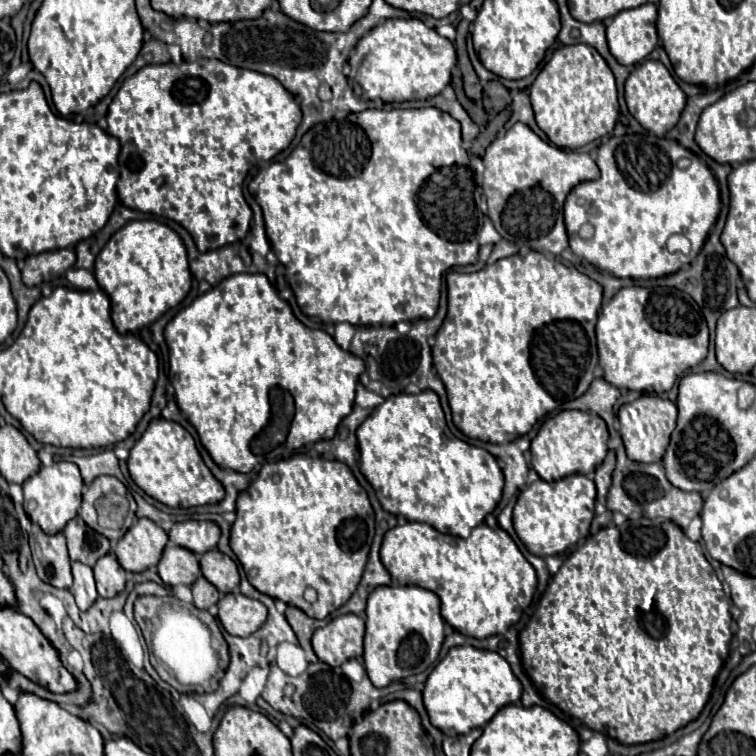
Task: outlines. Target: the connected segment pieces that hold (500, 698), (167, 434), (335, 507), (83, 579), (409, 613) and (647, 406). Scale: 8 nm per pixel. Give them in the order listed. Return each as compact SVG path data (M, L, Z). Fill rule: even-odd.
M474 646L450 648L444 660L430 672L424 688L424 706L430 722L446 736L468 734L472 728L482 728L506 704L518 702L522 684L512 674L510 664L496 652L478 650Z
M158 418L152 420L142 438L134 444L128 458L128 472L132 480L154 500L166 506L194 508L204 504L218 504L224 498L222 484L208 472L202 462L194 438L176 422Z
M295 453L290 458L264 464L258 478L244 492L240 492L236 500L236 522L230 532L230 548L238 556L248 582L258 592L292 604L312 618L326 618L348 602L362 578L374 538L374 510L370 500L366 500L366 490L358 484L352 470L344 462ZM352 514L354 530L338 530L344 522L352 520ZM308 586L318 592L318 602L314 604L308 604L302 596Z
M72 562L72 574L74 574L74 586L70 588L70 592L76 598L78 608L84 612L98 598L98 592L96 592L96 586L94 586L92 568L86 566L86 564L80 564L80 562Z
M380 586L368 596L366 604L366 636L364 636L364 666L376 688L384 688L394 680L408 678L428 670L444 642L444 618L440 616L440 600L434 592L420 586Z
M642 394L638 400L623 405L617 412L620 421L620 436L626 454L636 462L660 462L676 427L678 409L675 402L657 394Z

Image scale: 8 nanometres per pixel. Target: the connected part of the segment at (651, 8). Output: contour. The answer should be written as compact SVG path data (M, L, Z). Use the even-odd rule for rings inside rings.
M646 2L638 8L618 12L606 26L606 38L612 56L622 66L642 62L658 44L656 6Z

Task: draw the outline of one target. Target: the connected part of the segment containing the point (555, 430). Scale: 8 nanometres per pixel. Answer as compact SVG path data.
M562 410L556 416L546 418L540 426L530 444L530 464L546 482L560 480L570 474L592 474L606 456L606 442L608 430L600 416L582 410Z

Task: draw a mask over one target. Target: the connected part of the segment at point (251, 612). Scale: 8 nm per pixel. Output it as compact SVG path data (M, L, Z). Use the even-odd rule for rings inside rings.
M224 594L218 602L218 620L232 636L250 636L266 622L266 606L244 594Z

